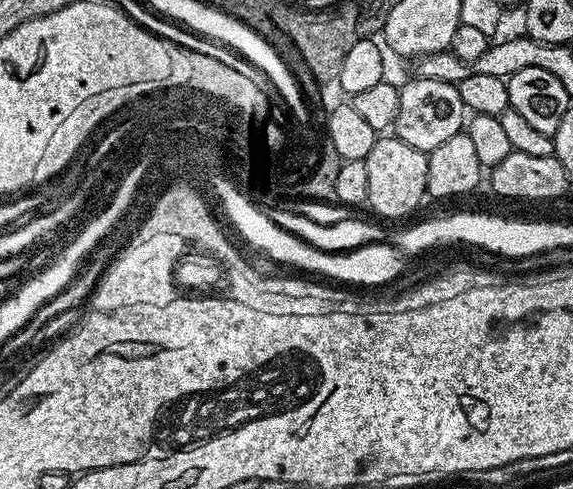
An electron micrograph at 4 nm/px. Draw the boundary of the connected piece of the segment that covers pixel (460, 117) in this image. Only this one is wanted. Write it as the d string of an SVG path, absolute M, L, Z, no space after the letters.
M419 76L412 78L399 87L397 118L394 120L393 131L408 146L428 154L463 131L468 120L468 110L460 98L457 85Z

